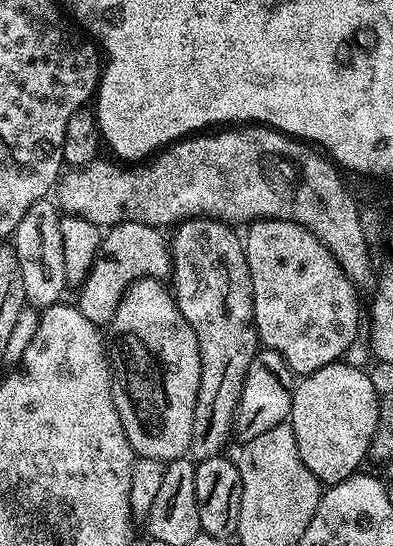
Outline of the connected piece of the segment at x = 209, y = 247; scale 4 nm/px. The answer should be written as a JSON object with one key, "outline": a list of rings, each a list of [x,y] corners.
{"outline":[[[195,218],[183,220],[173,229],[174,240],[170,244],[172,261],[172,295],[178,302],[180,314],[192,326],[196,342],[200,346],[200,388],[196,398],[196,410],[192,418],[192,438],[189,455],[195,461],[223,455],[225,446],[232,440],[234,412],[240,402],[244,378],[252,358],[260,350],[258,331],[254,325],[254,295],[250,271],[246,261],[246,249],[241,235],[231,225],[220,220]]]}

